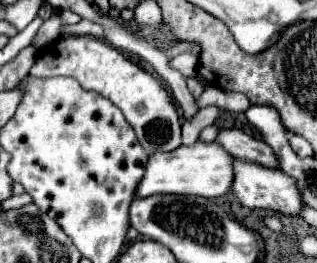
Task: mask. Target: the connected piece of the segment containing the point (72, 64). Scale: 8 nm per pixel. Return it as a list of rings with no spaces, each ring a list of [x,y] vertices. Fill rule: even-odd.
[[[66,36],[64,46],[60,40],[54,46],[38,52],[38,58],[30,74],[34,78],[70,76],[78,80],[80,86],[84,86],[86,90],[96,90],[98,94],[104,94],[106,98],[110,98],[122,110],[128,124],[136,130],[136,136],[148,154],[172,152],[182,142],[180,140],[180,116],[178,116],[174,98],[166,90],[166,86],[156,76],[152,76],[150,72],[146,72],[144,68],[128,60],[120,50],[116,50],[102,38]]]

